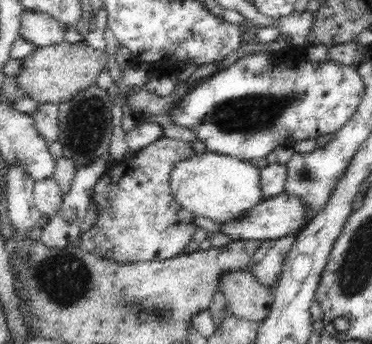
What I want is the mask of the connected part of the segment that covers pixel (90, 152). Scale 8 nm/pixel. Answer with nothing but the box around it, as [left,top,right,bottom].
[58,84,115,168]

